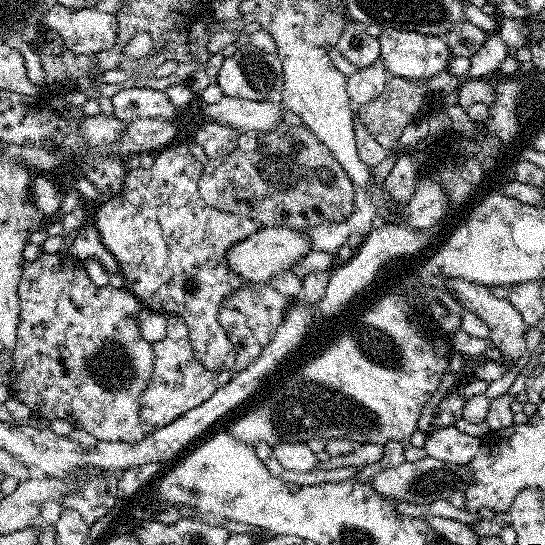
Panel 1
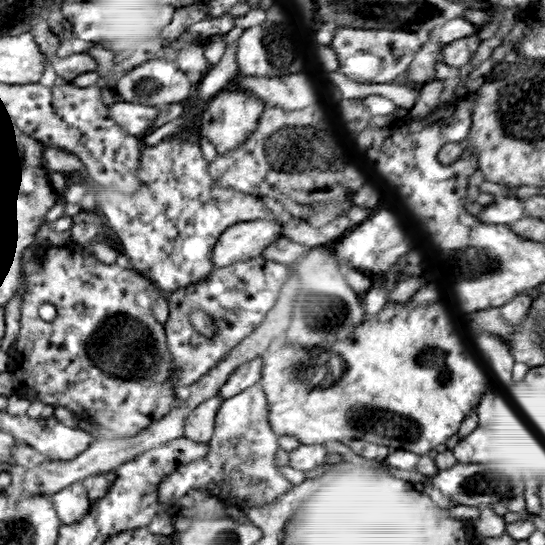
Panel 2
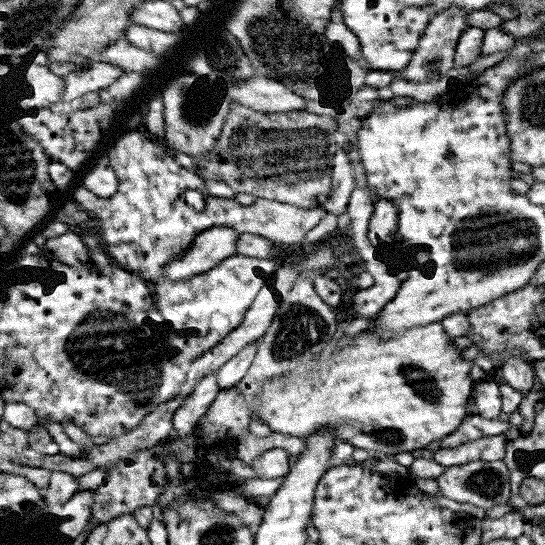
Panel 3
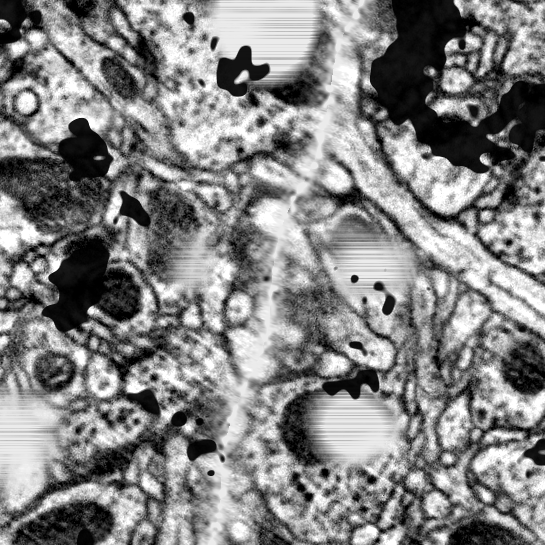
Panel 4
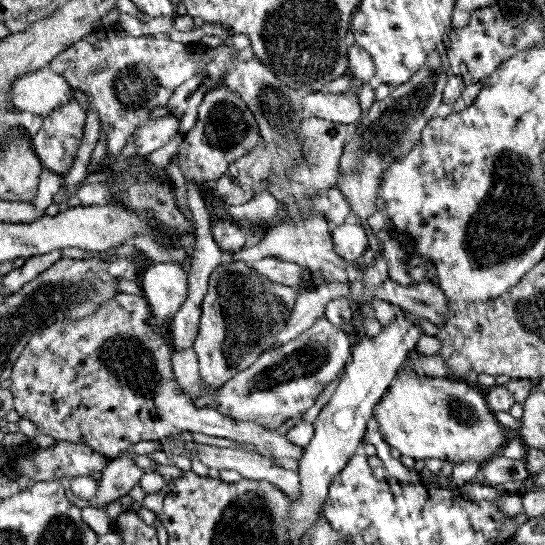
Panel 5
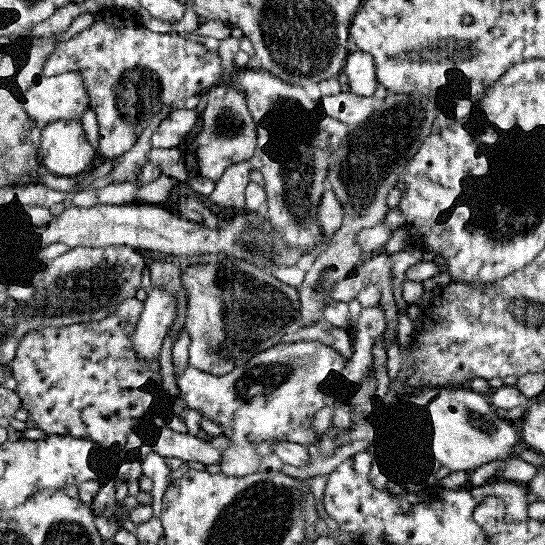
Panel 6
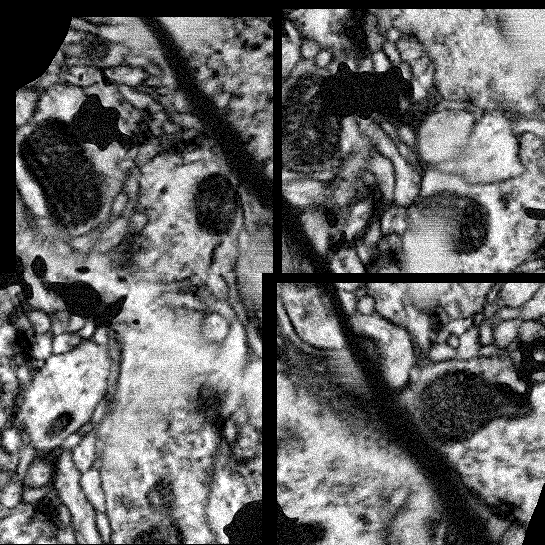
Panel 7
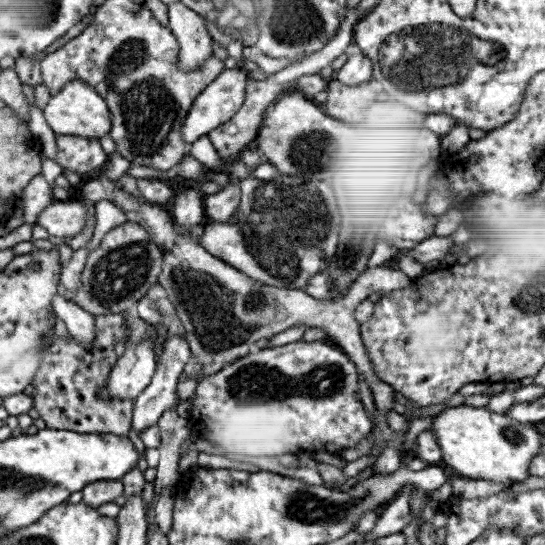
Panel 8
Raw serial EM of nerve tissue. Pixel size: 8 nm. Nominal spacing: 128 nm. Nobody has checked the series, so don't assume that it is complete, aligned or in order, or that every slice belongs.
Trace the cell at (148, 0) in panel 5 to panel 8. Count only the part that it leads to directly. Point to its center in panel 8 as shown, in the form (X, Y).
(196, 46)

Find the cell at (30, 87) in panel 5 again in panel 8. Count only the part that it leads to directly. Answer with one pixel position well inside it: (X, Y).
(78, 110)

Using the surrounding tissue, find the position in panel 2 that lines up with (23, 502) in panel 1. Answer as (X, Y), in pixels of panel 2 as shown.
(19, 486)

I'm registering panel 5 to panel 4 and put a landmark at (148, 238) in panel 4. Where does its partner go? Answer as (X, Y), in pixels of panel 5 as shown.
(285, 144)

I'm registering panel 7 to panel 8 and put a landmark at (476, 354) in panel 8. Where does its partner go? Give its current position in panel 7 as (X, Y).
(136, 431)

